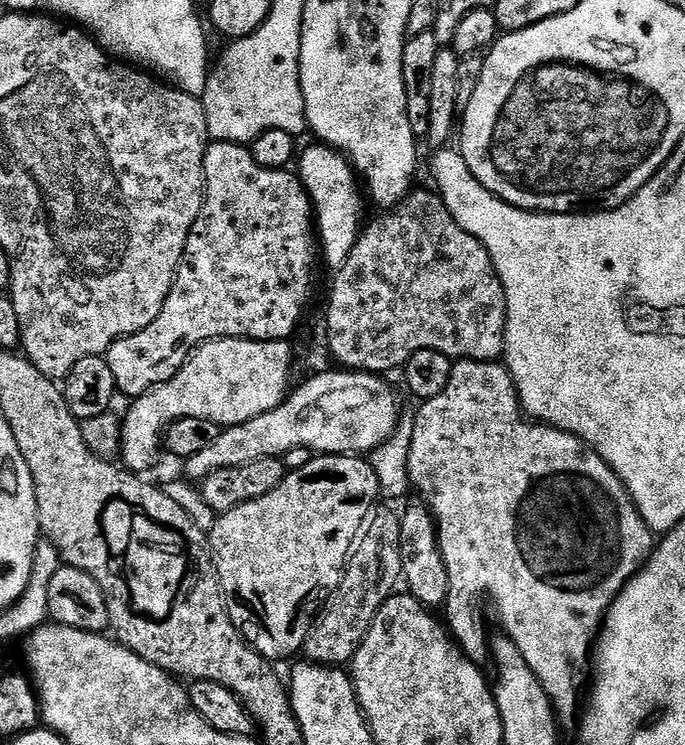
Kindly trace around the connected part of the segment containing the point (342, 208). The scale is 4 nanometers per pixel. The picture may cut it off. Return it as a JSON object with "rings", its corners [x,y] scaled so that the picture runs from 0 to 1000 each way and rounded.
{"rings":[[[455,193],[435,209],[438,246],[450,258],[458,281],[458,306],[464,313],[464,333],[473,337],[473,349],[485,362],[505,357],[505,346],[528,310],[526,289],[531,285],[531,268],[520,248],[520,231],[496,204],[473,193]]]}

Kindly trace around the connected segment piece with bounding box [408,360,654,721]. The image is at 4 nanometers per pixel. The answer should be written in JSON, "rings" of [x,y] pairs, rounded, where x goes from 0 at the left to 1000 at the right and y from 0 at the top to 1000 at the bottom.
{"rings":[[[669,483],[661,487],[660,501],[657,502],[657,513],[651,513],[651,523],[645,523],[645,529],[639,529],[639,534],[628,534],[618,538],[612,544],[613,549],[609,550],[607,558],[601,564],[601,587],[599,588],[599,615],[596,616],[596,648],[609,660],[612,670],[618,672],[626,687],[631,689],[634,699],[634,718],[639,726],[639,734],[642,737],[642,748],[645,754],[651,760],[651,770],[654,772],[654,804],[651,807],[651,817],[654,816],[654,832],[651,831],[653,842],[657,844],[658,852],[663,855],[667,864],[672,866],[672,871],[677,874],[680,881],[685,881],[688,886],[696,889],[707,889],[714,885],[715,870],[709,863],[709,854],[707,859],[707,827],[701,821],[695,821],[695,800],[714,800],[718,804],[718,811],[724,815],[724,821],[730,826],[730,838],[733,842],[734,852],[743,854],[750,862],[750,867],[756,867],[756,872],[762,878],[762,883],[768,883],[768,889],[774,894],[774,899],[780,899],[780,905],[785,910],[785,915],[797,926],[797,932],[803,937],[806,949],[810,952],[813,962],[819,968],[842,965],[841,961],[841,944],[847,940],[847,922],[853,918],[853,906],[860,906],[861,887],[867,881],[867,866],[874,855],[876,844],[882,840],[882,828],[888,820],[888,816],[899,805],[899,799],[917,785],[918,779],[928,772],[930,768],[939,762],[940,756],[946,752],[952,744],[955,734],[955,715],[943,706],[943,701],[937,695],[937,690],[931,690],[931,685],[926,679],[926,674],[920,668],[920,663],[914,658],[914,652],[902,642],[902,636],[896,636],[896,631],[891,631],[891,626],[885,626],[885,620],[870,608],[860,596],[853,596],[850,592],[834,585],[829,580],[822,580],[813,574],[801,574],[799,569],[790,569],[787,566],[778,566],[775,562],[768,561],[766,554],[759,545],[759,534],[753,530],[753,519],[747,511],[747,505],[742,501],[740,493],[734,487],[720,486],[715,483]]]}

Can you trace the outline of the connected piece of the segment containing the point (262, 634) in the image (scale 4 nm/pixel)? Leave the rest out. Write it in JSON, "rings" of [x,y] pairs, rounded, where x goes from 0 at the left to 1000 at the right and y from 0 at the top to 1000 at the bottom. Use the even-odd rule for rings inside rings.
{"rings":[[[467,609],[455,616],[450,624],[441,626],[439,630],[422,632],[416,638],[413,647],[394,663],[388,663],[375,671],[359,674],[334,687],[323,687],[314,694],[315,705],[311,706],[309,714],[307,709],[307,713],[302,715],[304,733],[309,742],[309,758],[315,762],[315,769],[321,777],[321,789],[327,795],[327,807],[333,815],[336,830],[352,854],[356,855],[359,863],[372,875],[382,878],[391,886],[407,889],[407,886],[418,885],[419,881],[429,879],[431,875],[434,879],[442,871],[444,859],[453,847],[451,834],[457,831],[463,819],[472,812],[476,801],[495,787],[496,777],[502,774],[502,760],[508,756],[508,746],[514,741],[517,717],[523,717],[523,706],[528,706],[528,695],[534,695],[534,690],[550,675],[549,666],[553,667],[555,664],[552,642],[536,616],[527,615],[520,609],[505,612]]]}

